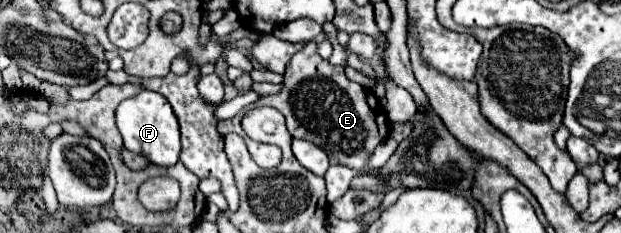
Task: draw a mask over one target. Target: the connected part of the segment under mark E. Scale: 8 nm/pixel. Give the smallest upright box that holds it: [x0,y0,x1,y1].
[250,41,388,169]

